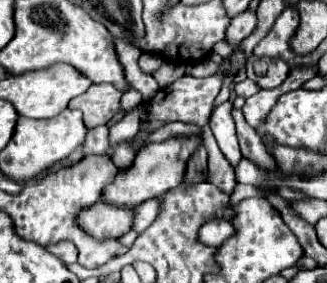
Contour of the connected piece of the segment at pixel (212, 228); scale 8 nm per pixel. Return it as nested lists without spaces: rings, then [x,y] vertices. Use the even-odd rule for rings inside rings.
[[[211,221],[201,225],[199,229],[199,239],[203,241],[203,245],[209,247],[219,247],[231,235],[233,235],[233,227],[229,221]]]

